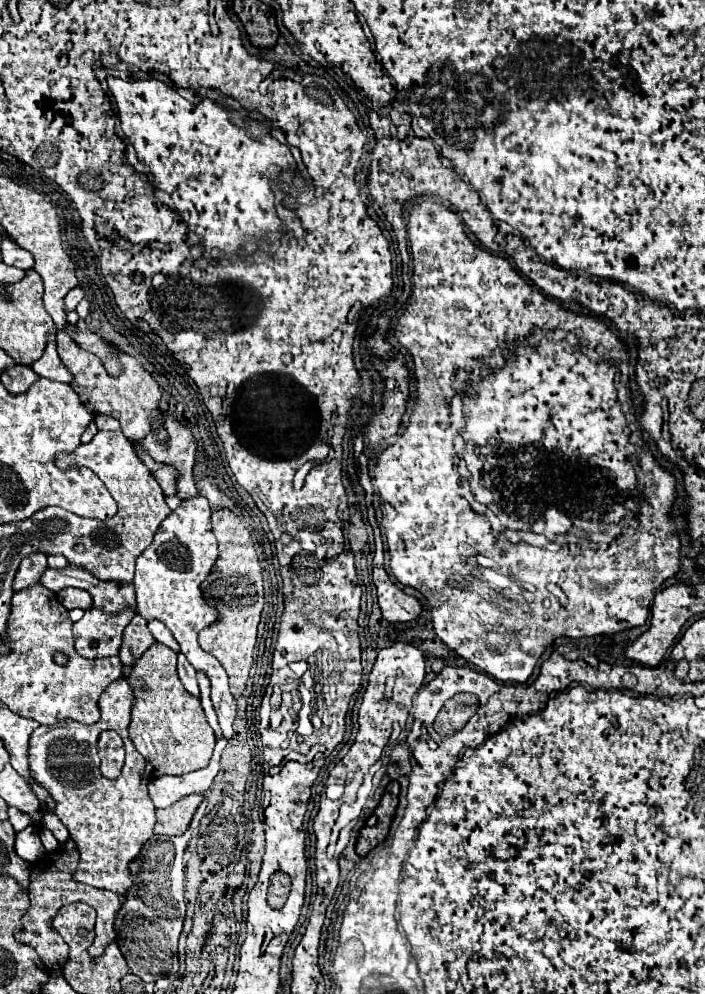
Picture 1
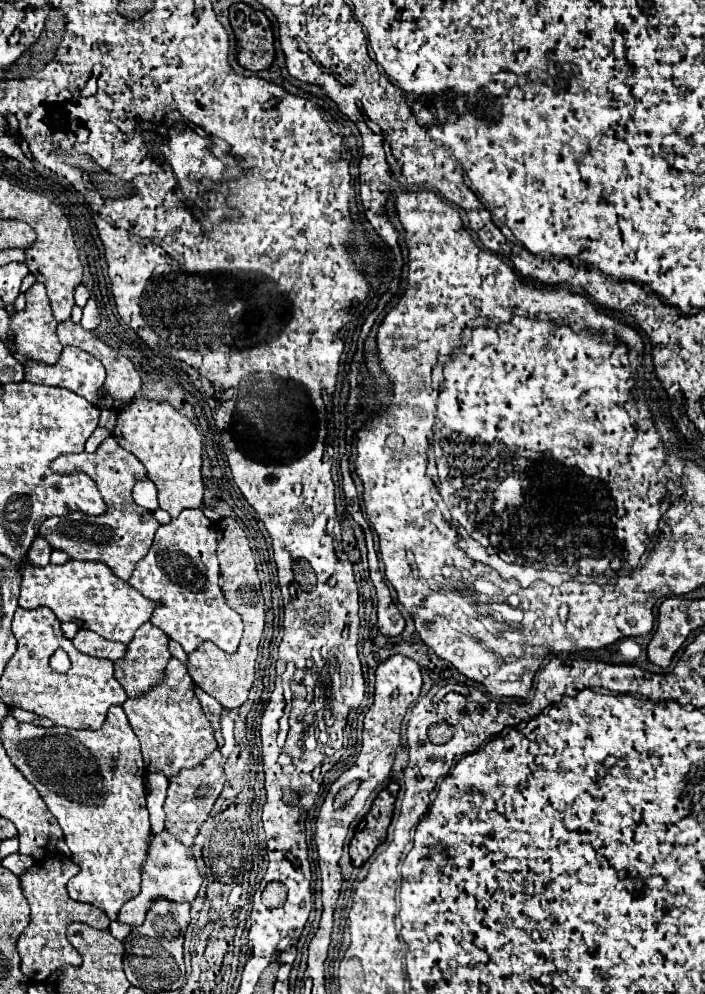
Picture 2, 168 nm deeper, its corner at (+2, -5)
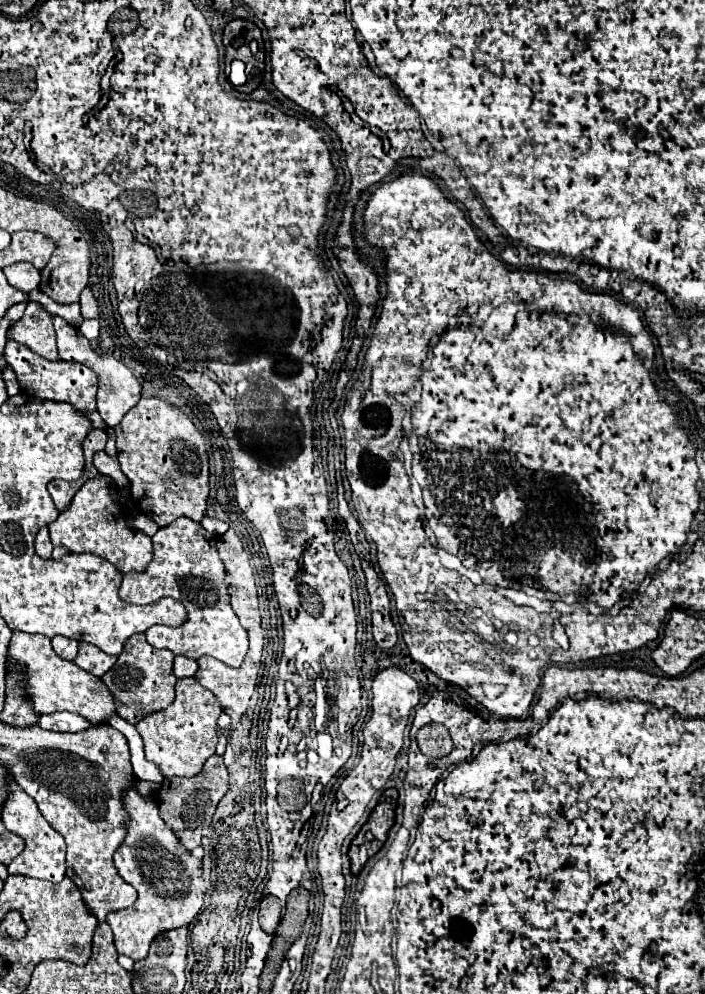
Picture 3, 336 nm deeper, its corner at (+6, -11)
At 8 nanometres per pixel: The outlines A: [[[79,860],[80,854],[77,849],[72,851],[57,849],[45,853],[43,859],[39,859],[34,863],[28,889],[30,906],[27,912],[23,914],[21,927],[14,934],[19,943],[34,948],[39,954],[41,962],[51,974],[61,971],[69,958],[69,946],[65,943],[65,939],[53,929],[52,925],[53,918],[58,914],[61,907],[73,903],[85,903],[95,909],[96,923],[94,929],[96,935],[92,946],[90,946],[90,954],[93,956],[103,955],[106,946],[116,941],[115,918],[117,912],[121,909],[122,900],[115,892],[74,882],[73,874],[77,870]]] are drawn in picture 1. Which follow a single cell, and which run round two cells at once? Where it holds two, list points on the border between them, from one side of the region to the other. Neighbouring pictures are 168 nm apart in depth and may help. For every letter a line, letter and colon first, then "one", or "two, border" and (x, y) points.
A: one

